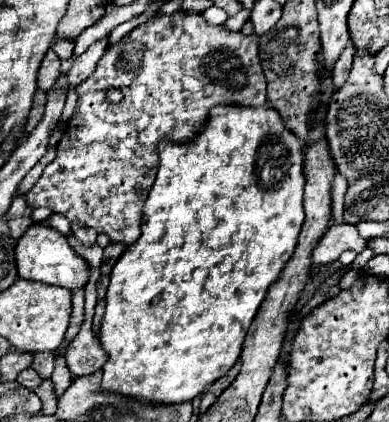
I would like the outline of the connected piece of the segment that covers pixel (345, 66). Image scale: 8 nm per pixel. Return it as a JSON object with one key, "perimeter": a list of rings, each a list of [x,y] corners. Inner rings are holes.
{"perimeter":[[[348,42],[348,44],[346,44],[346,48],[342,50],[342,54],[338,56],[338,60],[334,62],[334,68],[332,68],[334,76],[332,76],[332,80],[334,80],[336,88],[342,88],[342,84],[346,82],[346,76],[350,74],[350,68],[352,68],[354,52],[356,52],[354,44],[350,44],[350,42]]]}

